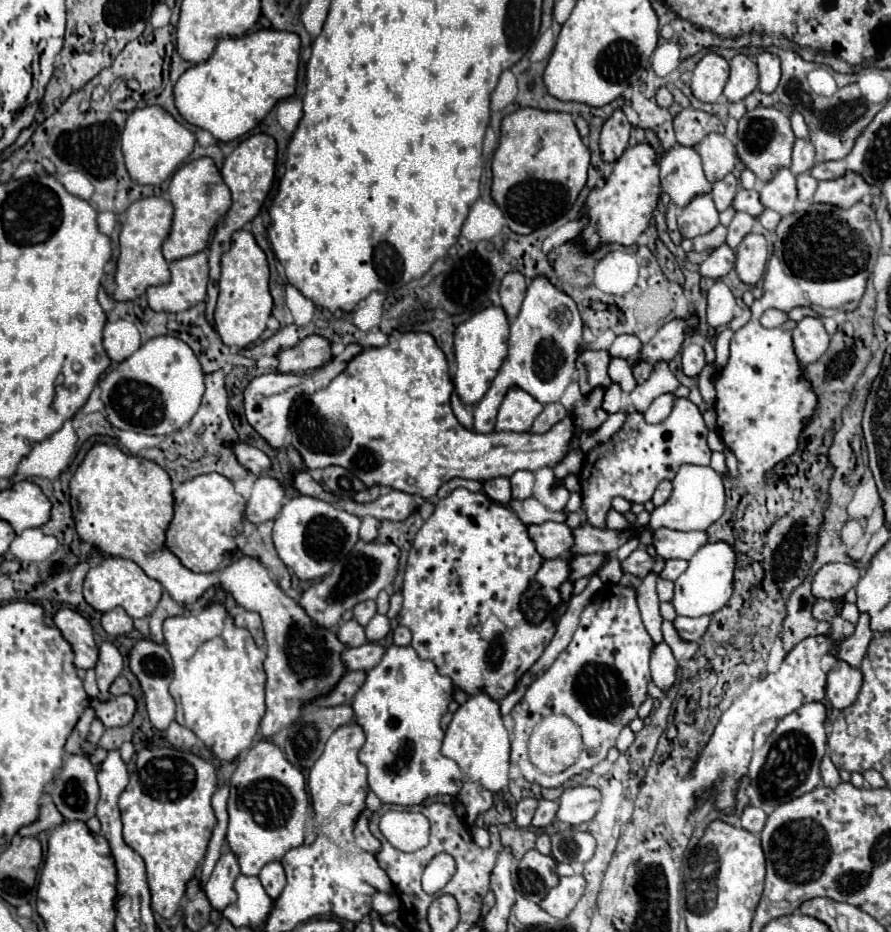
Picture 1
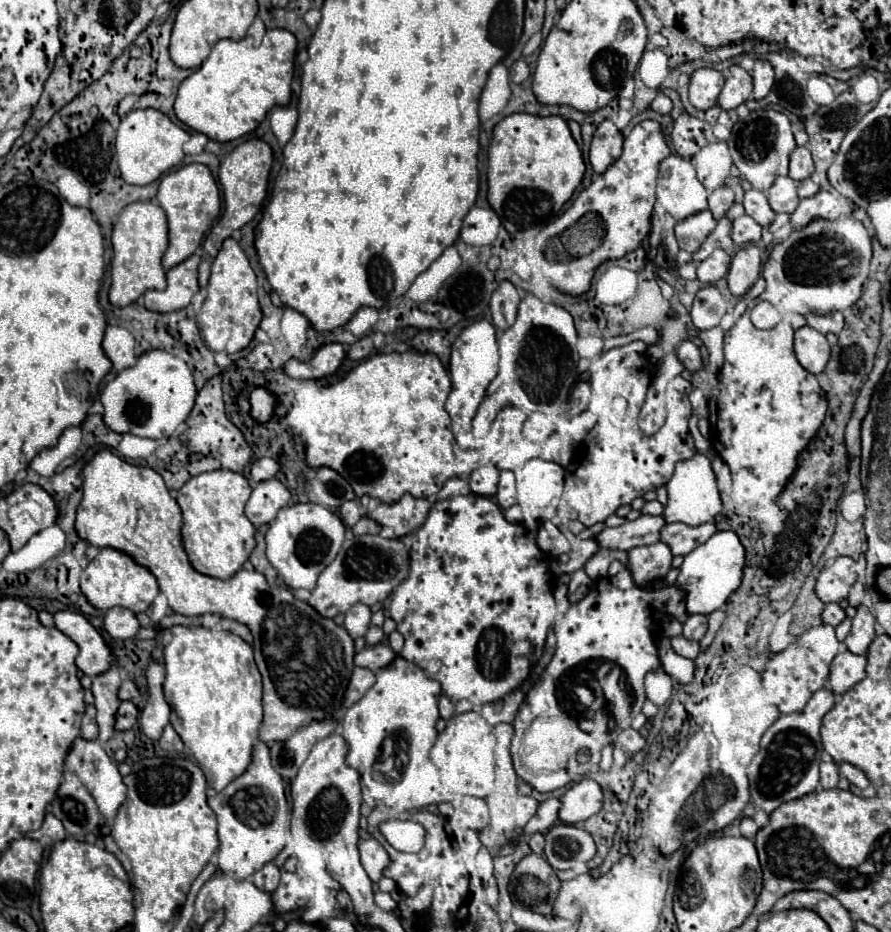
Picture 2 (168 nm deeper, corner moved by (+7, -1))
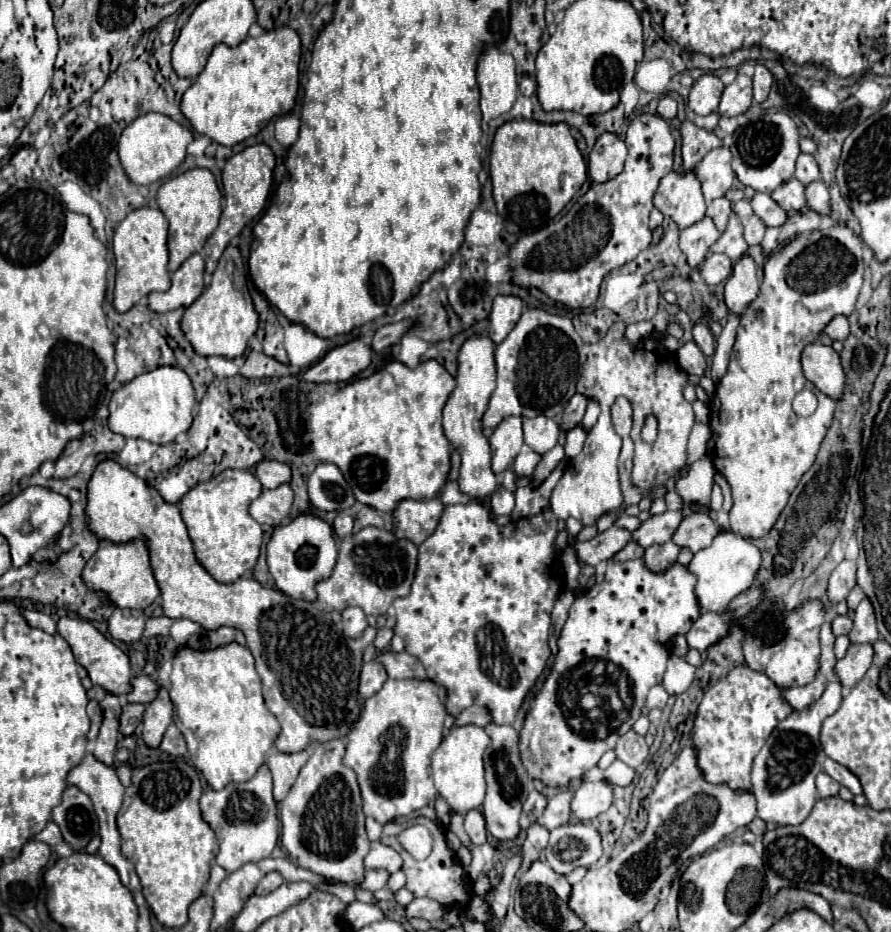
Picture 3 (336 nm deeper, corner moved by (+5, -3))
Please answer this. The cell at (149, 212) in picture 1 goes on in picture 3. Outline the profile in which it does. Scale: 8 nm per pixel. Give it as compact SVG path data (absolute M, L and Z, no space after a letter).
M141 207L131 211L115 229L113 253L115 253L115 267L117 267L113 307L119 313L129 311L141 297L147 297L153 291L169 289L171 275L167 271L167 263L169 263L167 219L159 209Z

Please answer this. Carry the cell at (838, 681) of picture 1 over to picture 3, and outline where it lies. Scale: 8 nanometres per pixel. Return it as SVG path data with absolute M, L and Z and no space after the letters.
M849 645L843 659L835 665L835 675L839 677L843 687L855 687L873 661L873 647L871 645Z

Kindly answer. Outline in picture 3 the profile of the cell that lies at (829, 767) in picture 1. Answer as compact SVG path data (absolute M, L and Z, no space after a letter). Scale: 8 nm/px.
M819 773L817 775L817 795L821 797L821 799L825 799L825 797L835 797L837 793L839 793L839 783L835 781L835 779L831 779L831 777L827 777L827 773Z

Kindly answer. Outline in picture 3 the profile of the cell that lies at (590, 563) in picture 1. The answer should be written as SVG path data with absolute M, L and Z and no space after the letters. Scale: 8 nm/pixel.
M629 541L619 553L615 553L613 555L613 561L619 561L619 563L623 563L623 561L631 561L631 559L639 559L639 557L643 557L643 549L635 543L635 541Z

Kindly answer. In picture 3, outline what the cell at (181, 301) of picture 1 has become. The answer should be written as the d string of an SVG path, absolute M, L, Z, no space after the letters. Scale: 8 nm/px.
M201 253L191 255L171 277L171 287L165 293L149 295L149 309L155 313L167 313L179 307L189 307L203 291L205 261Z

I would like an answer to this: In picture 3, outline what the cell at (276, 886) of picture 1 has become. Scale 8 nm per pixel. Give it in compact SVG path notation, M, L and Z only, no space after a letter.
M267 873L267 875L259 881L255 893L259 893L259 895L267 895L267 893L271 893L273 889L277 889L281 883L283 883L283 877L281 877L279 873Z

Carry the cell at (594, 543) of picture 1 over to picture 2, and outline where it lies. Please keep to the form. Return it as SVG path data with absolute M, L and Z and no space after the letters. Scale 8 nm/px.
M641 515L635 521L625 521L619 527L605 527L595 535L597 543L607 549L629 551L639 545L653 545L659 541L659 531L665 525L663 517Z

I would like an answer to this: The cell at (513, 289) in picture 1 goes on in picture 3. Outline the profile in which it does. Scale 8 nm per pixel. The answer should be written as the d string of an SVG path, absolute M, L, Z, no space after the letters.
M497 295L493 301L493 309L489 315L491 329L489 337L493 343L501 343L509 331L515 327L523 311L523 301L515 295Z

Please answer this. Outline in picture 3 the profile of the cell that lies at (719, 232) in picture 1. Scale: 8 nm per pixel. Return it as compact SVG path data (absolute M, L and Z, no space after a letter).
M731 213L729 223L727 223L727 229L721 233L721 237L717 239L717 243L711 245L709 251L711 253L723 253L731 261L737 261L739 257L745 255L747 247L749 245L743 239L743 223L741 223L741 219L735 213Z

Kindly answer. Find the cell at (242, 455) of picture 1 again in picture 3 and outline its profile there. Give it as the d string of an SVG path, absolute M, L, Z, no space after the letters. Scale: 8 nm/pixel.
M263 459L255 467L255 475L257 475L259 483L263 485L263 489L275 489L275 487L291 481L289 465L279 463L279 461L271 461L271 459Z

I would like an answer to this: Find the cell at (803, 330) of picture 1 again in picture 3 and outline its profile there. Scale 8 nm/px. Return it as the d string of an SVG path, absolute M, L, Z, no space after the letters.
M813 341L801 353L801 367L807 381L811 381L821 393L839 399L845 387L845 373L839 361L839 353L833 347Z

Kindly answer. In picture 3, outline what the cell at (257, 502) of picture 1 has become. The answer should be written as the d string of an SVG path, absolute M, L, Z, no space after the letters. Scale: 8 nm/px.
M279 485L277 489L265 489L251 505L249 515L265 527L275 527L289 517L293 503L293 491L289 485Z

